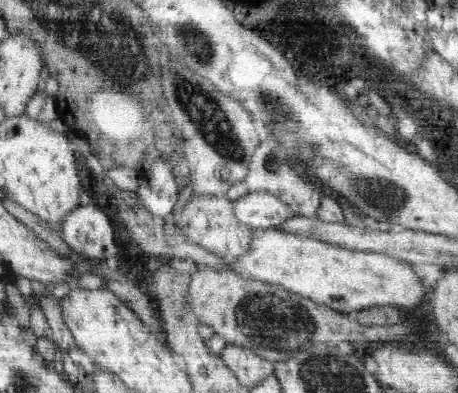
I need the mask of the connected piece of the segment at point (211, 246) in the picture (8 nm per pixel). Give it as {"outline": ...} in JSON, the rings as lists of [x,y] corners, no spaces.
{"outline":[[[192,195],[182,212],[174,216],[180,232],[209,251],[219,251],[226,257],[240,258],[251,250],[255,230],[242,223],[234,215],[234,202],[225,196]]]}

